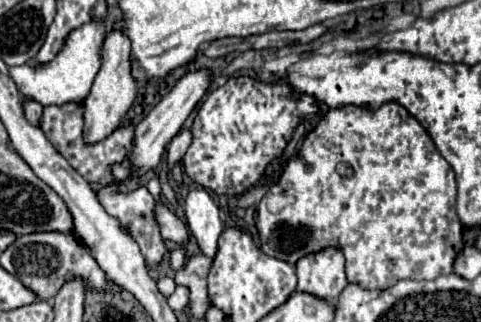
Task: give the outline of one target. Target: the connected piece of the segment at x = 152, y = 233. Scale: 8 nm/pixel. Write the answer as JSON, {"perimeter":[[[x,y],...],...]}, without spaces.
{"perimeter":[[[112,182],[104,188],[100,188],[96,192],[96,198],[100,200],[100,204],[104,206],[104,210],[114,216],[126,230],[128,234],[138,242],[144,258],[146,258],[146,264],[148,266],[158,266],[162,262],[162,258],[168,254],[168,248],[166,248],[166,242],[160,234],[160,226],[158,226],[158,220],[156,220],[156,214],[154,214],[154,208],[156,208],[156,202],[154,202],[154,196],[148,192],[146,186],[140,186],[132,192],[120,192],[118,190],[118,182]]]}

